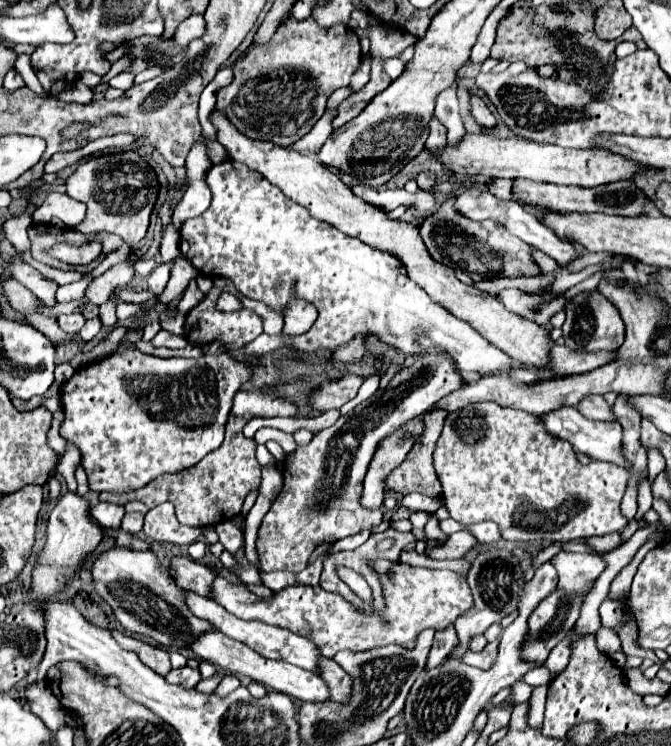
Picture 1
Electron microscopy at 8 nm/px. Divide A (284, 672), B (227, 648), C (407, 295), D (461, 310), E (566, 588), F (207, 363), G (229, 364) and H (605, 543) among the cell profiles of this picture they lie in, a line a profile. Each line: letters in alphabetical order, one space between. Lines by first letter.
A B
C
D
E
F G
H

